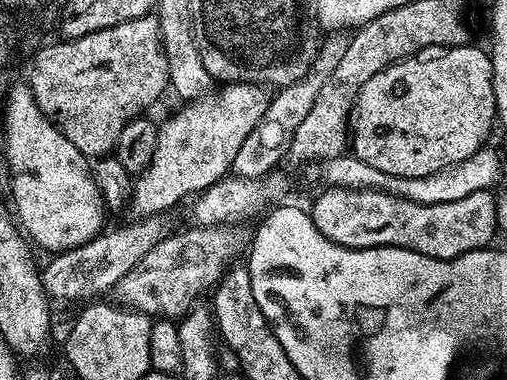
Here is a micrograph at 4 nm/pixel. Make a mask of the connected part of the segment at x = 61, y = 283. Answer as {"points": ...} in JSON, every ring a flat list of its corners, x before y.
{"points":[[167,213,152,214,148,218,132,220,129,226,120,226,117,230,107,229,91,238,86,244,82,244,73,250,61,250,55,255,56,258,47,267,42,270,42,281,44,283,44,293,49,299,66,298,70,302,78,298,88,298,95,296,104,296,108,290,111,291,158,244,169,234,173,233,174,226,168,223,169,215]]}

